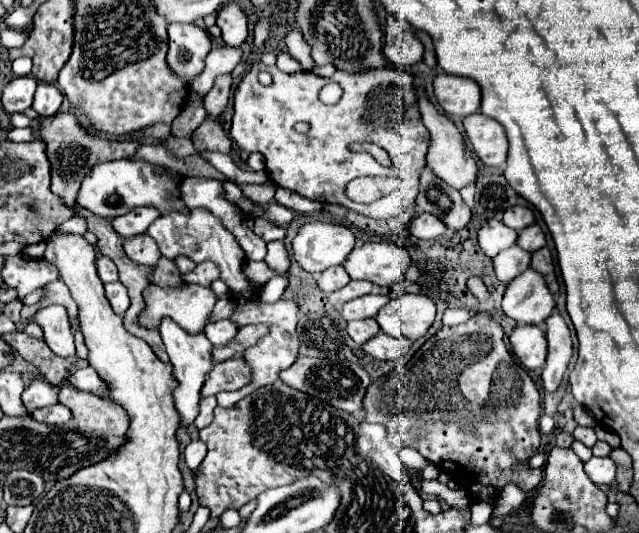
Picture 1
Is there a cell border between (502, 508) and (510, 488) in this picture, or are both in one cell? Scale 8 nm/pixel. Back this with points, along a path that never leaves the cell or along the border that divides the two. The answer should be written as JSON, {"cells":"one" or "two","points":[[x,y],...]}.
{"cells":"one","points":[[508,499]]}

